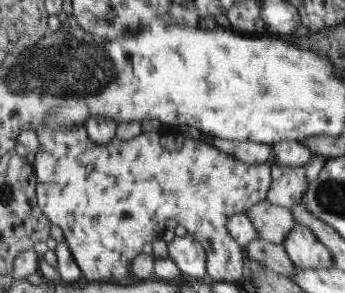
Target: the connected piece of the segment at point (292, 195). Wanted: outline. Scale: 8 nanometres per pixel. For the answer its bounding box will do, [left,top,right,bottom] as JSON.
[266,163,308,210]

